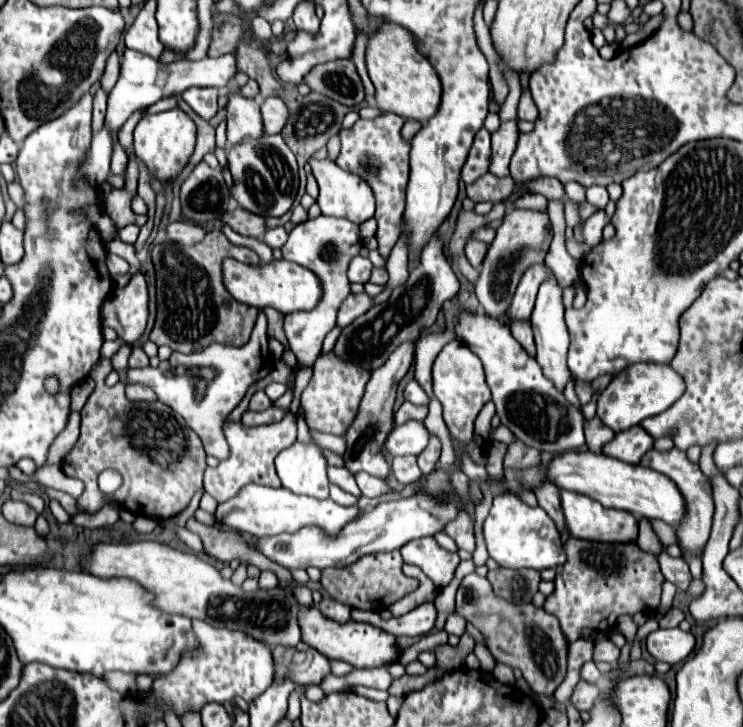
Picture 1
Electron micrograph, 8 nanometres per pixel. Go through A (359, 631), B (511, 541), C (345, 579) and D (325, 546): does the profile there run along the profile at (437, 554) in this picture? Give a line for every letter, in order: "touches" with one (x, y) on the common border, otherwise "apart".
A: apart
B: apart
C: touches (401, 556)
D: touches (414, 539)

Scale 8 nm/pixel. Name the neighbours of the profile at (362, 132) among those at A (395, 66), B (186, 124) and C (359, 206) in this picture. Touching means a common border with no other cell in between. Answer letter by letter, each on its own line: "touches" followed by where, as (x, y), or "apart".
A: touches (395, 113)
B: apart
C: touches (363, 179)

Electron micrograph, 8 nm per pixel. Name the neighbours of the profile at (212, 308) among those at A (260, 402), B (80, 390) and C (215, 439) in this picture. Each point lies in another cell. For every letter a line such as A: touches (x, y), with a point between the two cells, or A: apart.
A: apart
B: apart
C: touches (223, 343)

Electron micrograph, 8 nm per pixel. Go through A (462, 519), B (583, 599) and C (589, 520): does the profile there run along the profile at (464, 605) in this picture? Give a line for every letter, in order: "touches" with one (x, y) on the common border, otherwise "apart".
A: apart
B: touches (558, 624)
C: apart

